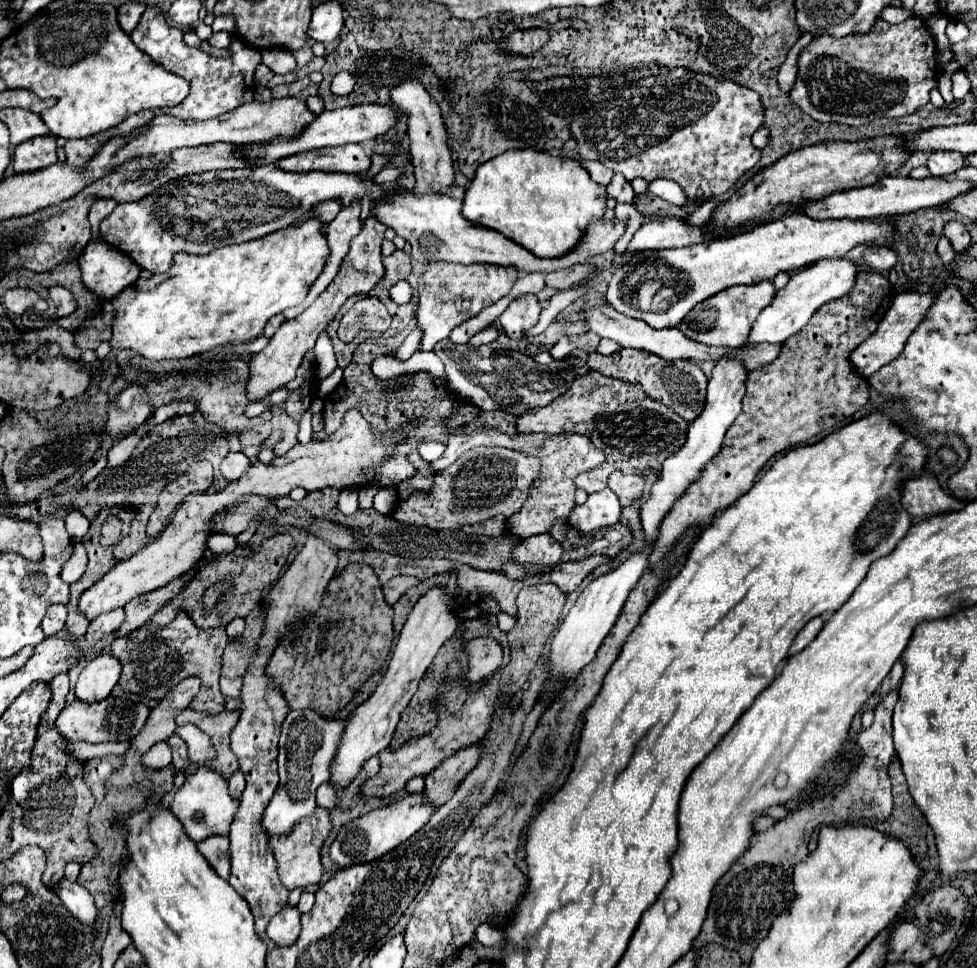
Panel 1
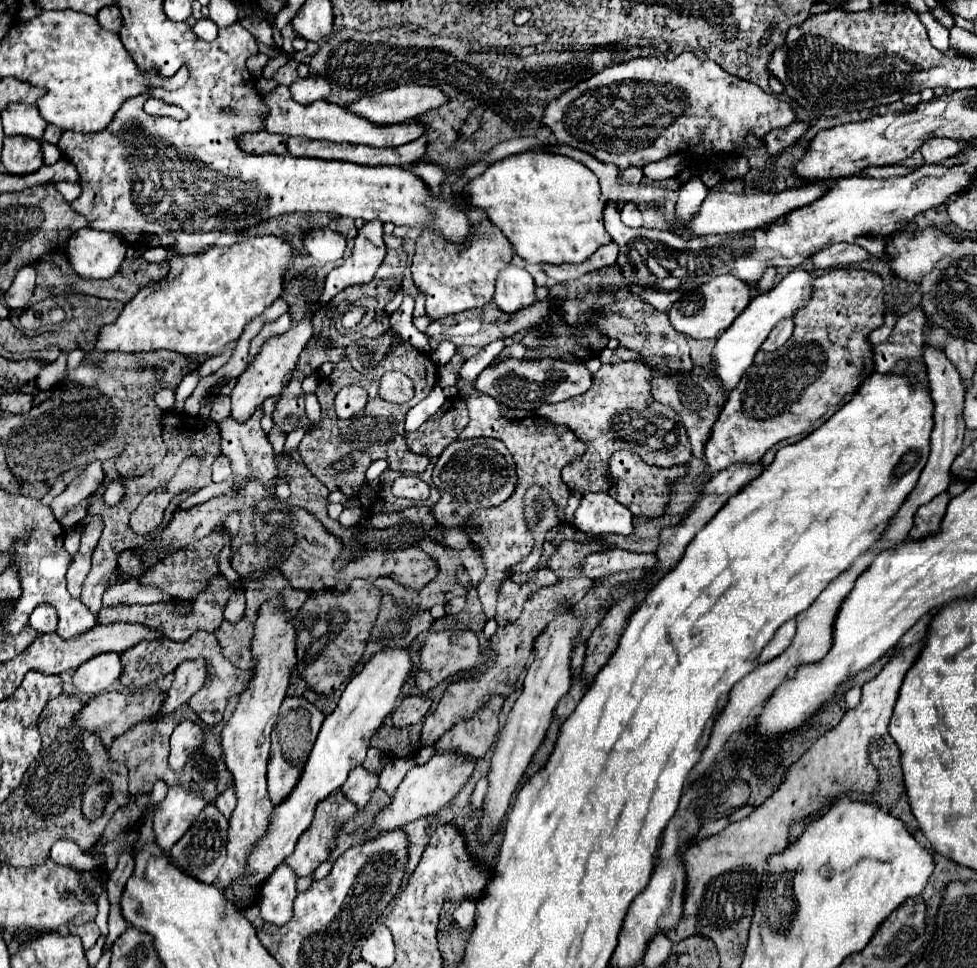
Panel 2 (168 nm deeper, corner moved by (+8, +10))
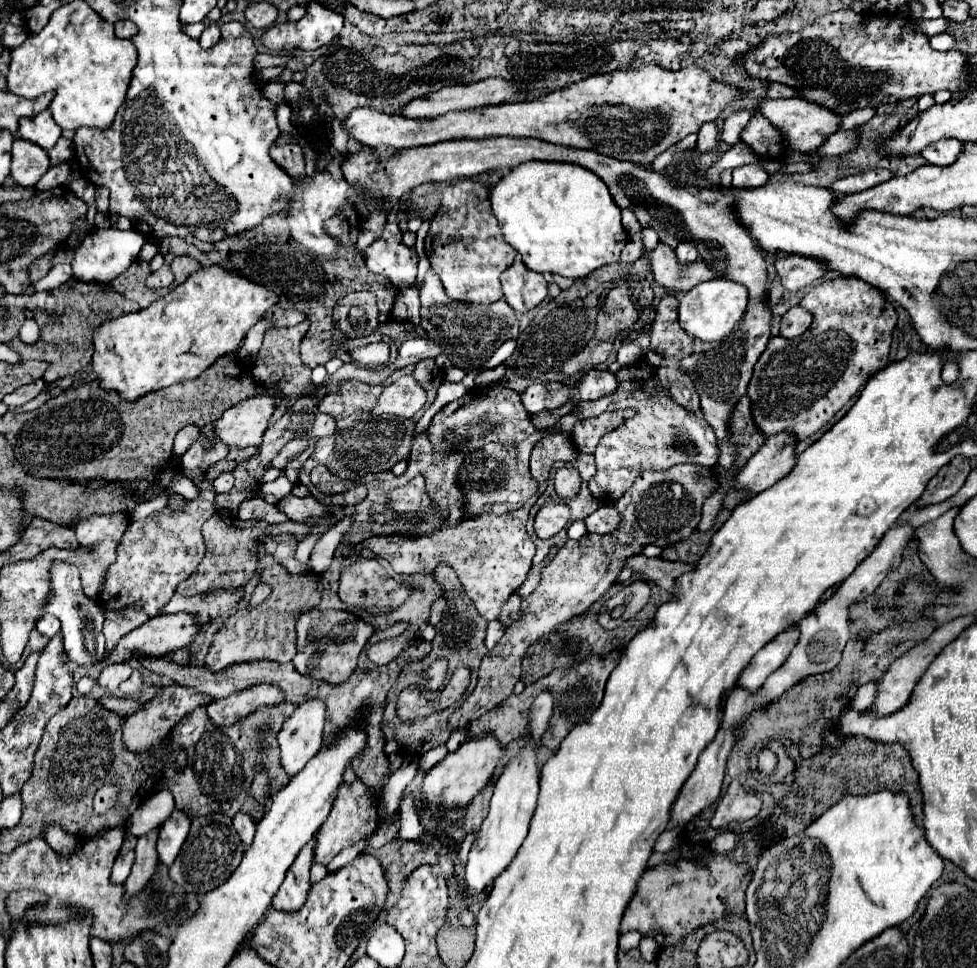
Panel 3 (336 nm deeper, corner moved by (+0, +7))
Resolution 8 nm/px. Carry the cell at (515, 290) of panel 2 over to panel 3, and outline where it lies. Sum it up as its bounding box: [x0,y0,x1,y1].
[501,258,547,312]

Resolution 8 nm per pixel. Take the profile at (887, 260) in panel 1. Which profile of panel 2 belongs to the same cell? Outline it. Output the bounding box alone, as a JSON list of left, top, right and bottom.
[813,243,871,269]

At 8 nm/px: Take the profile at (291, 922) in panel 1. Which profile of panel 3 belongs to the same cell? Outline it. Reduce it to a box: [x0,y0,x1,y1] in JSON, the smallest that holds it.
[273,836,317,910]

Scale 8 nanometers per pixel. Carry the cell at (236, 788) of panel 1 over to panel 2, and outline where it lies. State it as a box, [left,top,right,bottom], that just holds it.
[215,787,235,819]

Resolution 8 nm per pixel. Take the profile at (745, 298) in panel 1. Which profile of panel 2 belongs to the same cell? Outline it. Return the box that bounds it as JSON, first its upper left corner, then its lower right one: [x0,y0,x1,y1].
[669,275,751,339]

